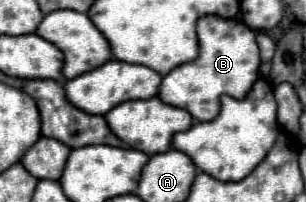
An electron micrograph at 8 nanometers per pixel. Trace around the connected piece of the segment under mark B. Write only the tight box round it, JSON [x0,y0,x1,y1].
[159,16,259,120]

